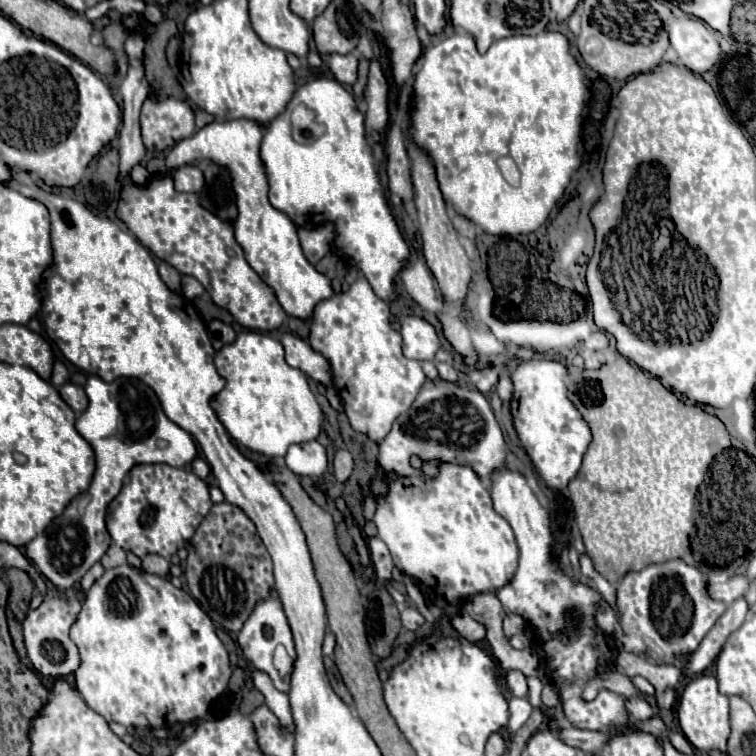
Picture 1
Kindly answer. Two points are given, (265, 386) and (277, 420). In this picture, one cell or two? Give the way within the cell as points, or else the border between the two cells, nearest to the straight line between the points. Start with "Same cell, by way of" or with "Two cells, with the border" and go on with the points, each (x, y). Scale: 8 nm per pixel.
Same cell, by way of (270, 403)

